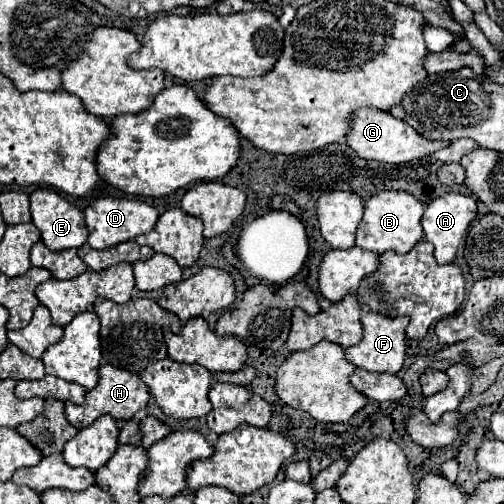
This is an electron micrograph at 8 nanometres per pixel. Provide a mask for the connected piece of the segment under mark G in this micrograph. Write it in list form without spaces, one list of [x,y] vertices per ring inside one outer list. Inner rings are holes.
[[[361,108],[351,116],[349,132],[345,136],[347,146],[357,152],[363,160],[377,160],[383,164],[405,164],[411,160],[419,160],[423,156],[429,156],[431,152],[445,148],[449,142],[433,142],[423,136],[419,136],[413,128],[403,124],[403,120],[393,118],[389,112],[377,110],[377,108]]]

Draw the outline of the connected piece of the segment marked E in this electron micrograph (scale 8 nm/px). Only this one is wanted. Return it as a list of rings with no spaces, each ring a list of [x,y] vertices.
[[[37,188],[31,194],[31,216],[49,250],[79,248],[87,242],[83,212],[49,188]]]

